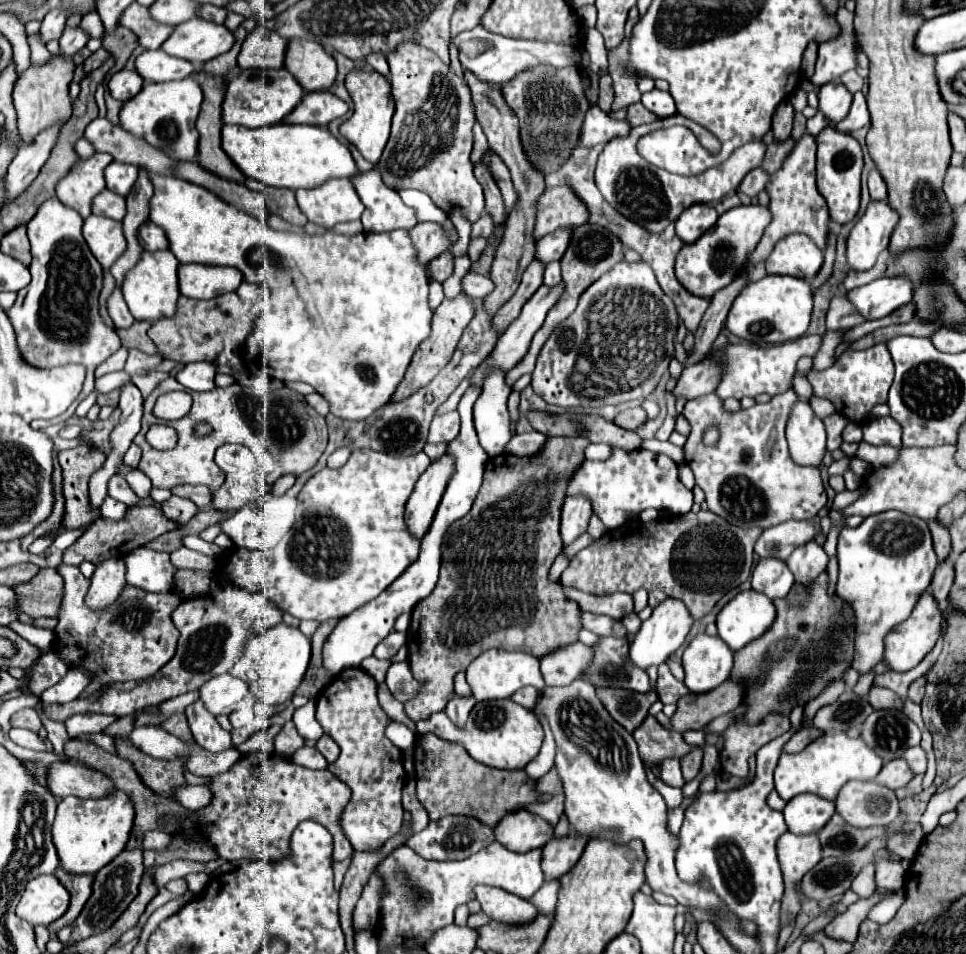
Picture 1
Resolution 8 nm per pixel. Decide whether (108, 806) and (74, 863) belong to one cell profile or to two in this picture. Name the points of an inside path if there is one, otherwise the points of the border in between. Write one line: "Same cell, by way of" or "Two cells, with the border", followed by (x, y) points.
Same cell, by way of (103, 831)

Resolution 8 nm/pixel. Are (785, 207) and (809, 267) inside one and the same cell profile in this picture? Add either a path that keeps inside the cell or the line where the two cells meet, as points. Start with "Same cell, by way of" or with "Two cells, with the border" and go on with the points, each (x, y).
Two cells, with the border (765, 261), (775, 248), (775, 245), (783, 237), (791, 233), (809, 235), (816, 243), (816, 246), (823, 250)

